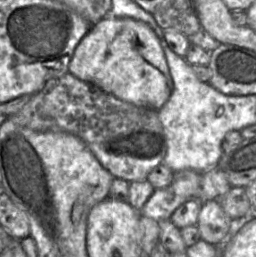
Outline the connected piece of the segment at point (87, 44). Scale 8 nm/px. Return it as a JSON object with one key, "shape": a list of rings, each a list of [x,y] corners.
{"shape":[[[107,16],[92,25],[74,51],[69,73],[123,101],[157,111],[168,101],[173,89],[158,36],[147,23],[128,17]]]}

